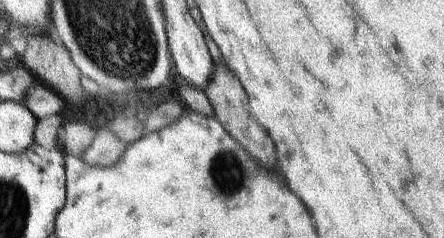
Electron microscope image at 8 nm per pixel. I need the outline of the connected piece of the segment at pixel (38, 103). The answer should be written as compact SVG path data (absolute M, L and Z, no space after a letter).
M41 83L31 86L21 103L31 110L36 119L43 119L49 115L60 115L67 104L58 93Z

